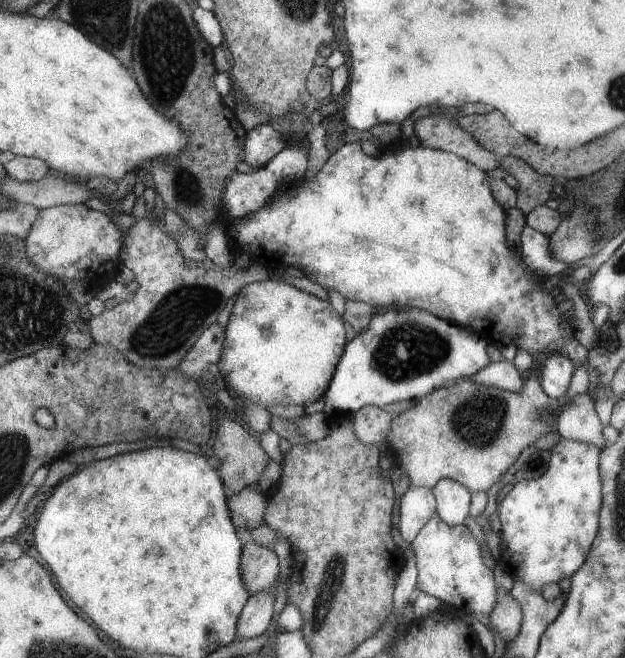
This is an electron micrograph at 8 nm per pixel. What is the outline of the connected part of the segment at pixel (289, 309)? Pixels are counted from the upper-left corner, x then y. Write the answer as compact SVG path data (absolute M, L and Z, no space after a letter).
M275 276L246 285L236 296L217 365L244 401L265 409L277 404L305 407L328 390L344 346L344 320L334 308Z

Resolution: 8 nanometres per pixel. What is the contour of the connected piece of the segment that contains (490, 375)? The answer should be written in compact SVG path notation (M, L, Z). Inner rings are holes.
M508 359L490 363L488 366L485 366L482 370L472 376L464 376L456 380L446 382L444 387L458 384L458 382L462 382L464 380L470 380L471 382L498 387L502 390L512 392L522 390L525 383L514 363ZM451 382L453 383L451 384Z

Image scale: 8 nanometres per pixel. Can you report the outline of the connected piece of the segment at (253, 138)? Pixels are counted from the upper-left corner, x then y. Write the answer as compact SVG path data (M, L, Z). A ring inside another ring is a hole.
M270 123L247 131L244 145L245 160L256 170L262 168L275 154L286 147L281 134Z

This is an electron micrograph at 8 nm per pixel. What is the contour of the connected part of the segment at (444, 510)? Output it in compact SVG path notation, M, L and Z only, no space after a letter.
M448 477L440 479L432 489L440 518L447 525L461 525L470 512L471 490Z

